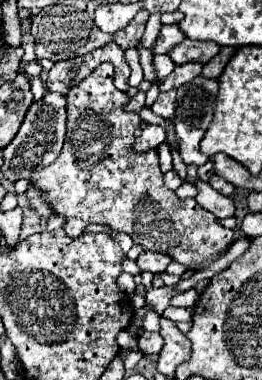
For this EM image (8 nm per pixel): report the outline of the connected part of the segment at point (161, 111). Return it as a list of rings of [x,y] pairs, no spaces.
[[[175,90],[161,92],[157,96],[157,100],[153,102],[151,110],[153,110],[153,114],[159,114],[163,118],[173,118],[173,114],[175,114]]]

